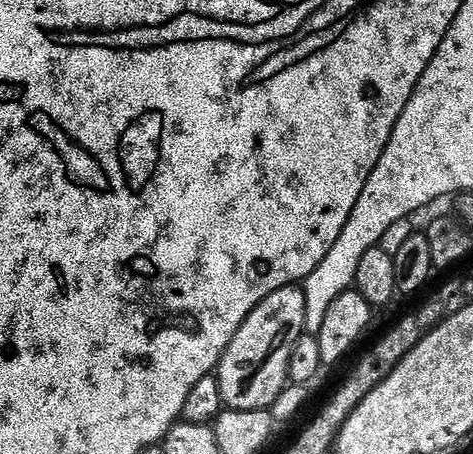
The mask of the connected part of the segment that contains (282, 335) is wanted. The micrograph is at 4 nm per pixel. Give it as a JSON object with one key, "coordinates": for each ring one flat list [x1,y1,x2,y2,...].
{"coordinates":[[302,286,282,287,269,293,269,297,262,299,253,309,253,313,249,313,249,317,243,322,241,329,237,329,233,341,225,349,223,358,219,361,217,374,224,408,232,411,266,411,271,409,279,394,288,386,289,357,293,353,293,345,297,345,297,341,304,333,305,293]]}

